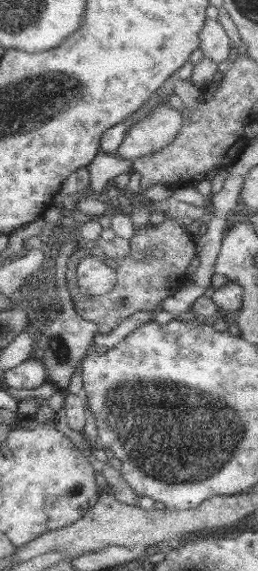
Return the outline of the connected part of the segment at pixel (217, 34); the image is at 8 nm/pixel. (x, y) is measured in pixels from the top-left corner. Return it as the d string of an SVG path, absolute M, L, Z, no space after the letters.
M205 18L199 38L199 49L217 65L230 55L231 41L218 20Z

